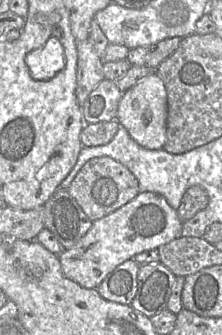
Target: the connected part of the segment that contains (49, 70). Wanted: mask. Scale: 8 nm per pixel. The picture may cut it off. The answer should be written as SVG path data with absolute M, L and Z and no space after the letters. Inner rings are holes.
M53 36L39 48L27 53L25 63L35 80L50 80L65 65L64 50L59 40Z

